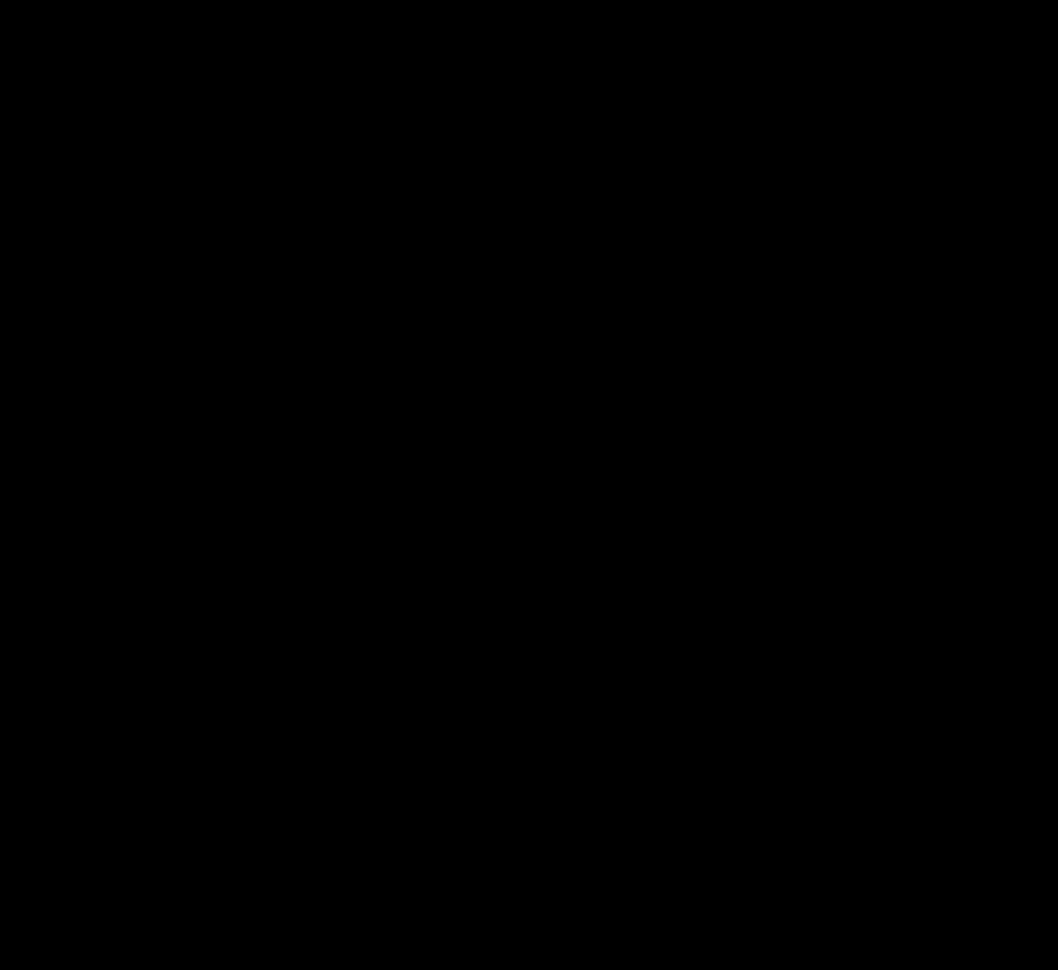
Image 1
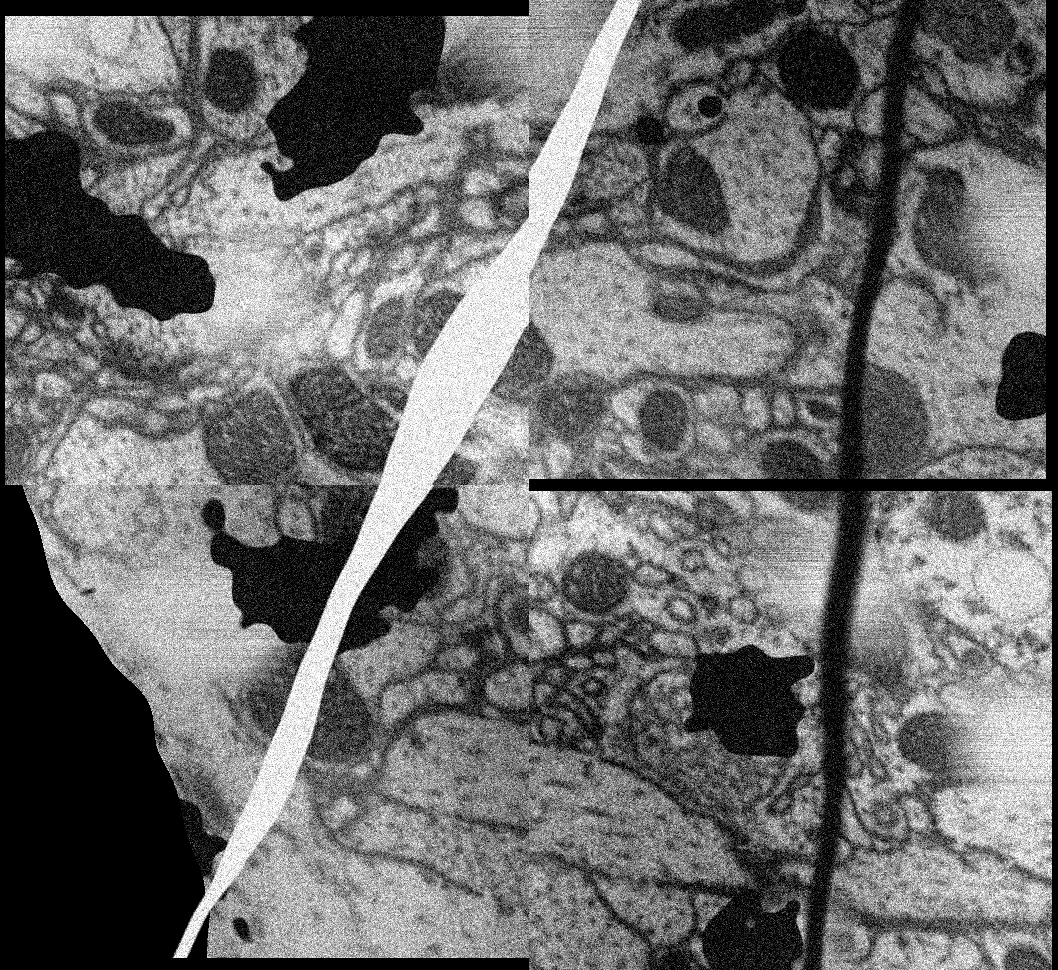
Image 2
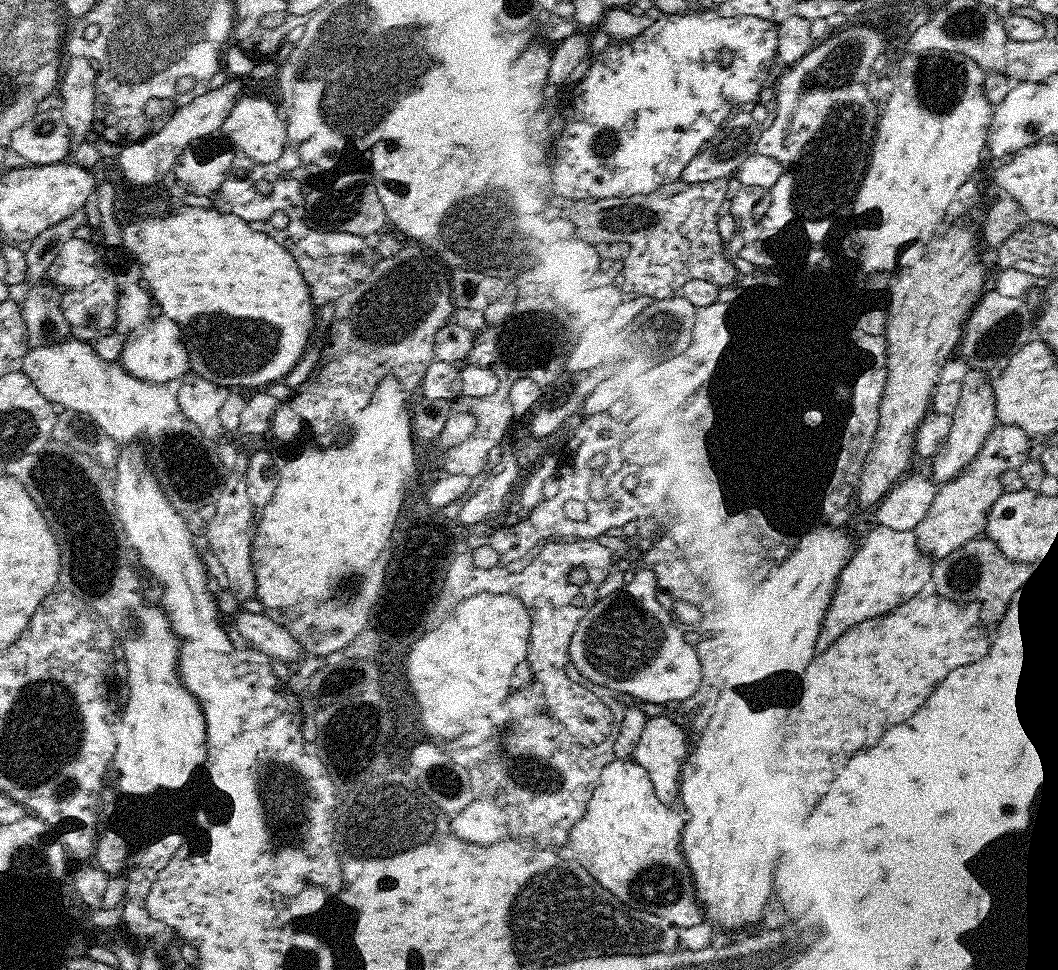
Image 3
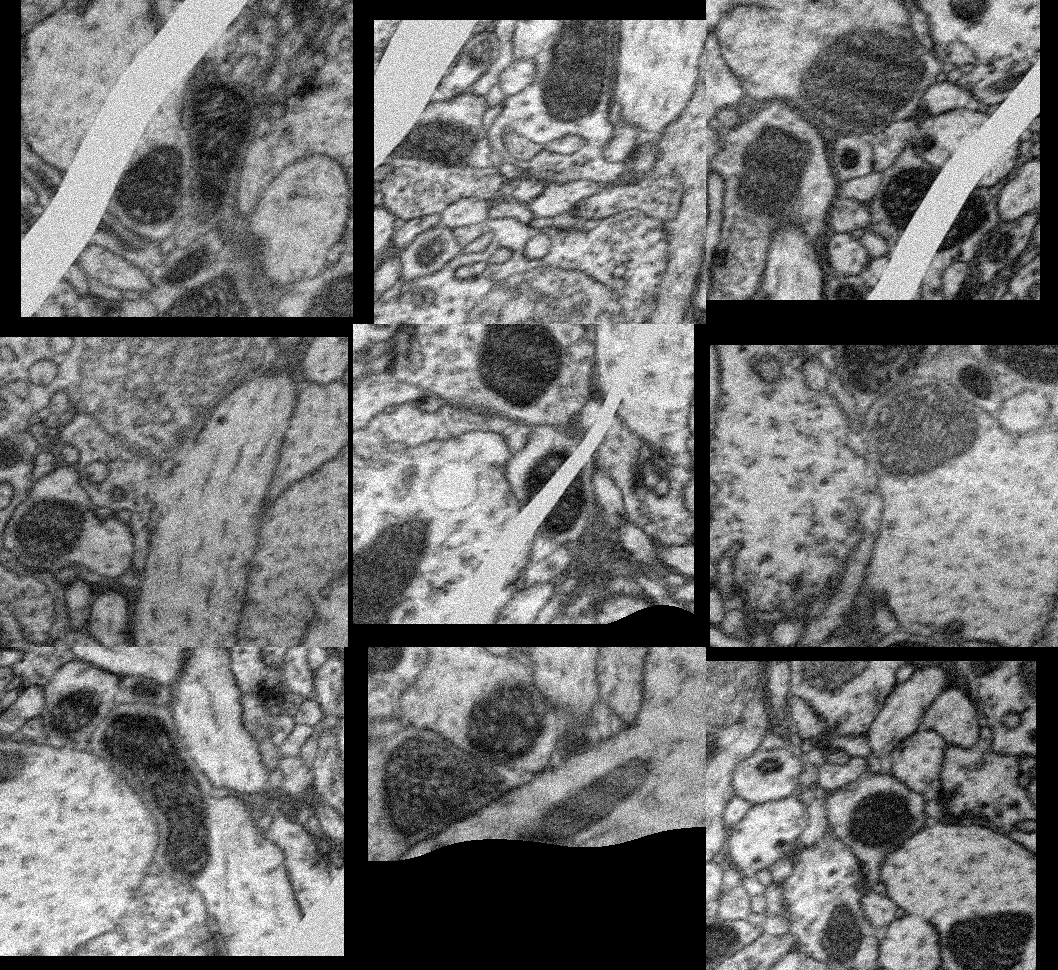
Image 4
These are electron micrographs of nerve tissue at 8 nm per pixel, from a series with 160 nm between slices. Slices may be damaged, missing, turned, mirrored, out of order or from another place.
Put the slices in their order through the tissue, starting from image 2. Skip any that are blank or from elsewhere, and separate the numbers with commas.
2, 4, 3

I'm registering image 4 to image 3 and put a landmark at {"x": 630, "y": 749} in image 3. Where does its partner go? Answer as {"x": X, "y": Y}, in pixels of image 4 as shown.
{"x": 69, "y": 634}

